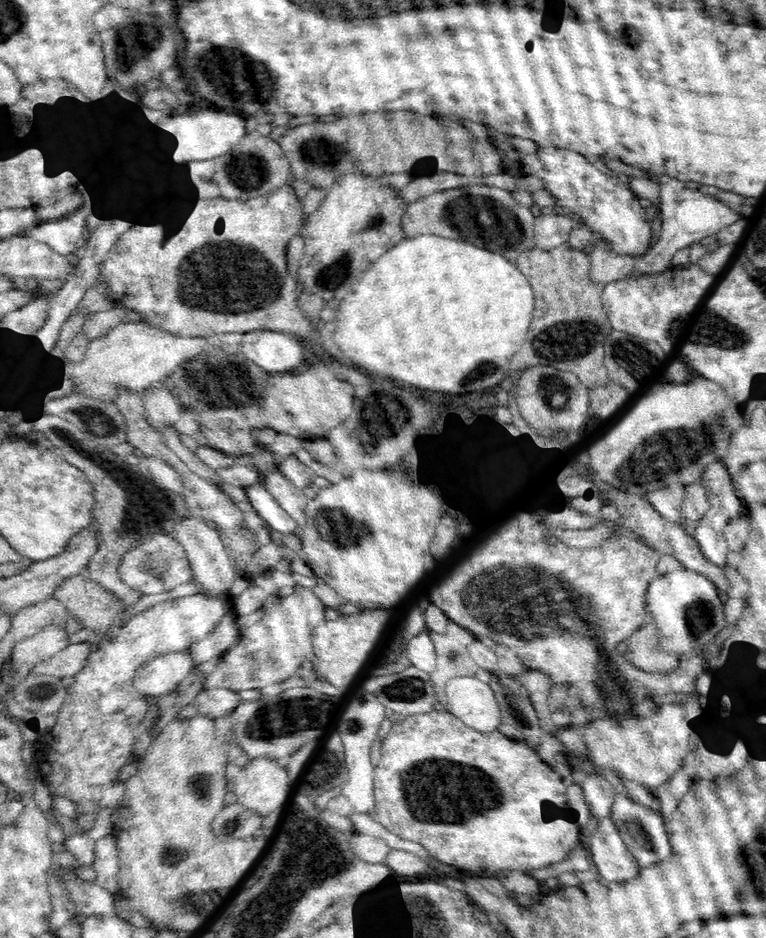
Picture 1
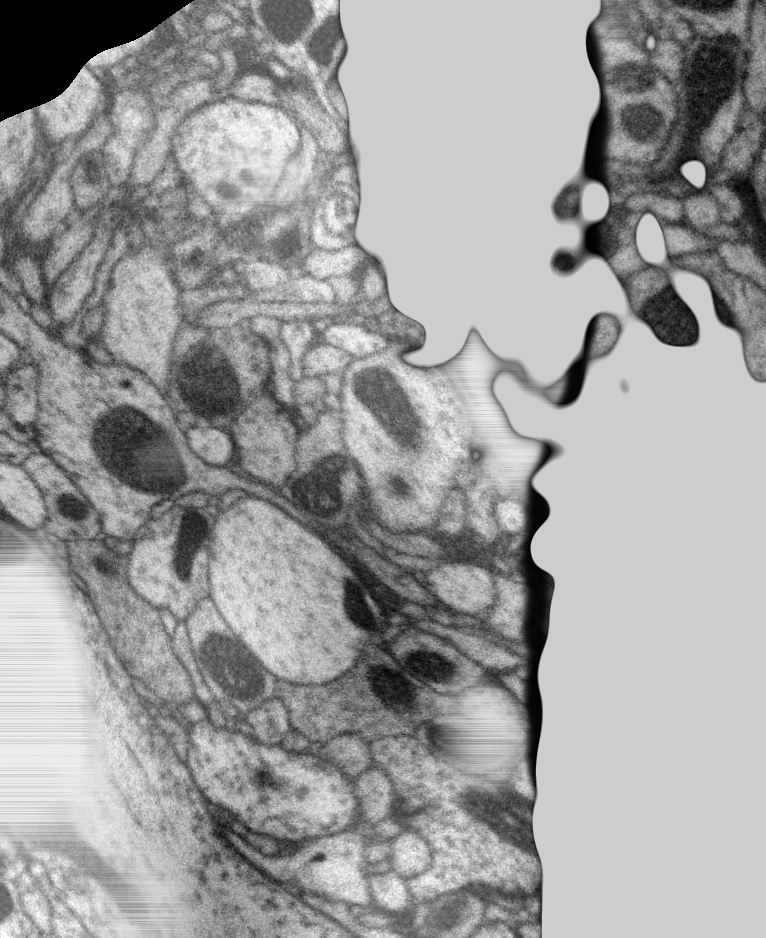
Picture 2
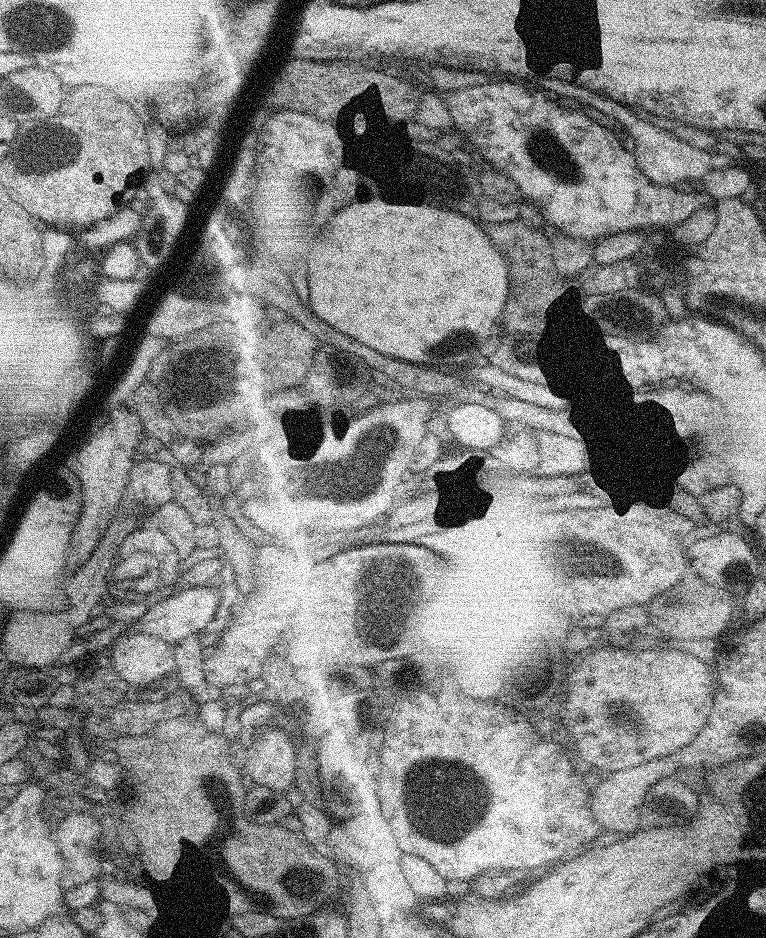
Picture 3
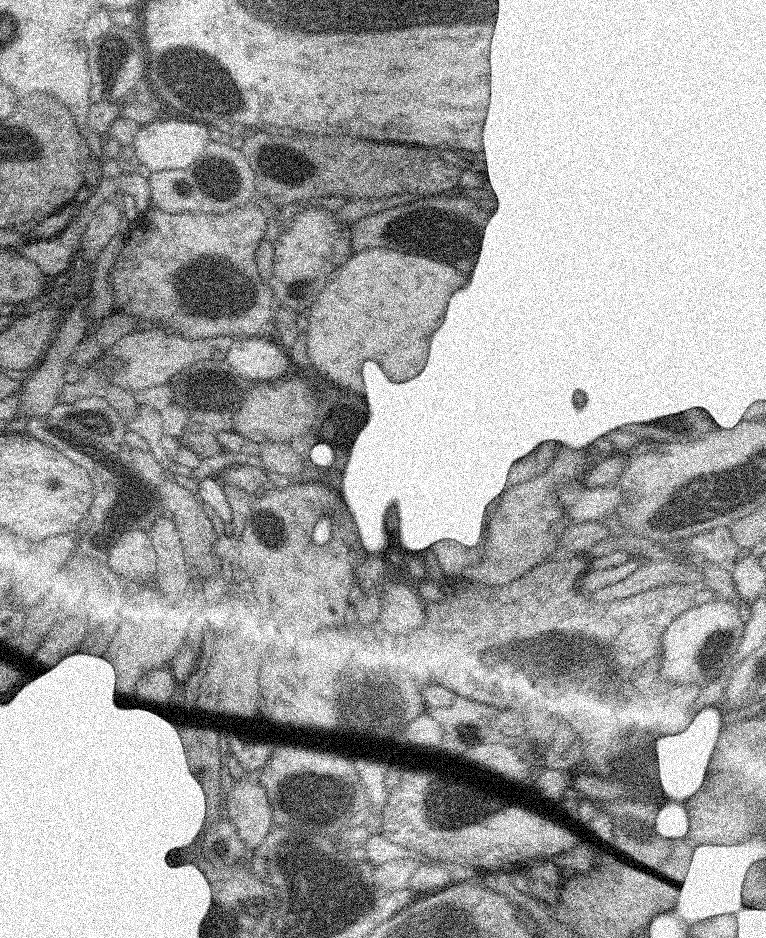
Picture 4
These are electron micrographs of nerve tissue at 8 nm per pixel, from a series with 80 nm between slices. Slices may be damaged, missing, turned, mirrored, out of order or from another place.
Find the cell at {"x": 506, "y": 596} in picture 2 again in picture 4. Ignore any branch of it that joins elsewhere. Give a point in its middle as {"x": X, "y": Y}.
{"x": 524, "y": 533}

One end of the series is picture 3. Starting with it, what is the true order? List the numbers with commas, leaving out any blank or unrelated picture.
3, 2, 1, 4

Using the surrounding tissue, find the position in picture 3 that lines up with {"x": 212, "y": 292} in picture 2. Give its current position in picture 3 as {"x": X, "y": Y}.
{"x": 134, "y": 434}

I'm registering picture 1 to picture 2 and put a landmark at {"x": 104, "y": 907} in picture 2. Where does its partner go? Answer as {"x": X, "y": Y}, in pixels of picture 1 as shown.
{"x": 613, "y": 5}

